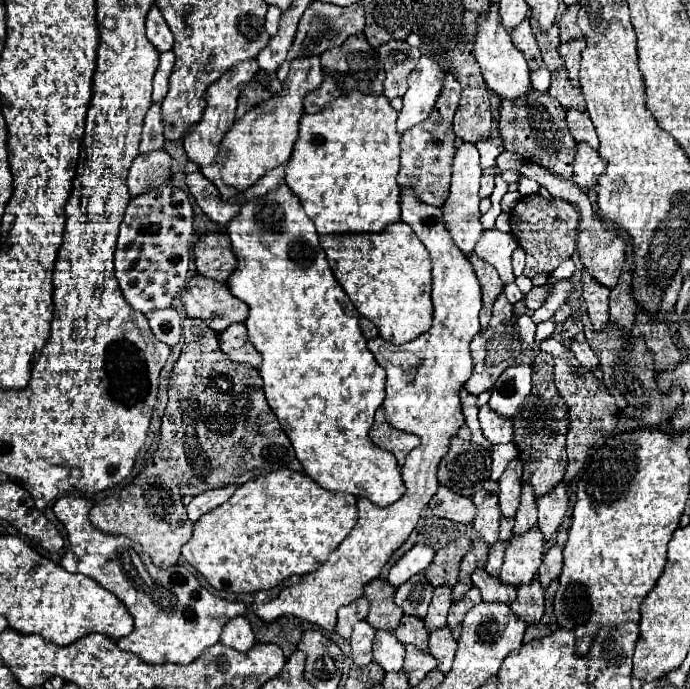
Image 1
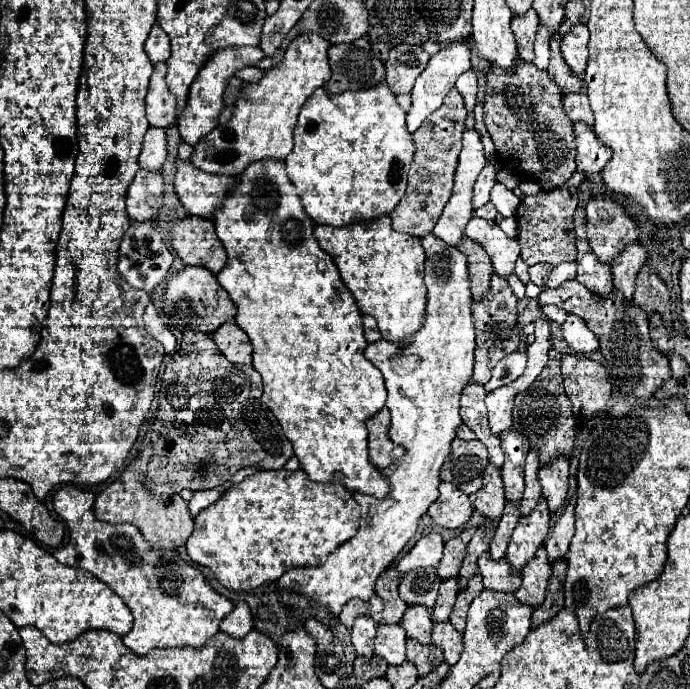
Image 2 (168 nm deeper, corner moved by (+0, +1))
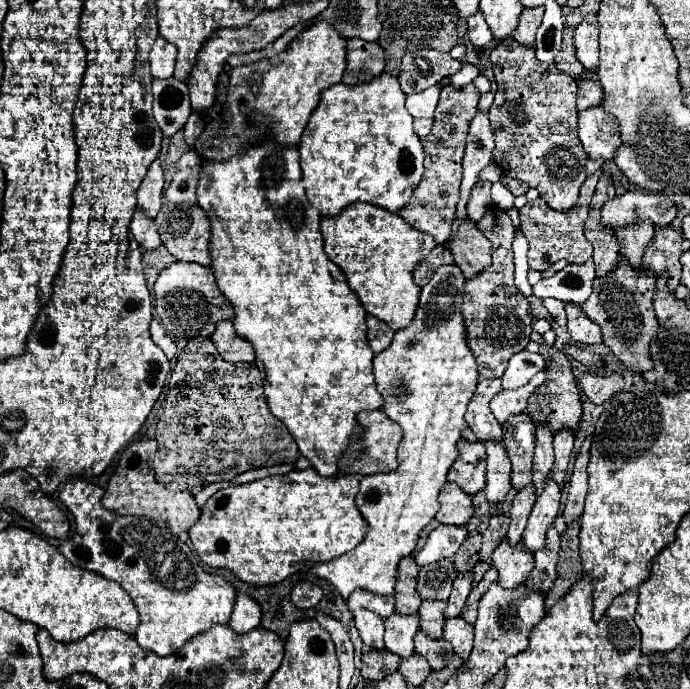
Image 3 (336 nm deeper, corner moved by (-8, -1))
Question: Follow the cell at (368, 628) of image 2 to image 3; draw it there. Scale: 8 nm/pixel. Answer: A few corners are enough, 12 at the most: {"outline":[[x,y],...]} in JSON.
{"outline":[[356,610],[354,622],[368,648],[384,648],[384,620]]}

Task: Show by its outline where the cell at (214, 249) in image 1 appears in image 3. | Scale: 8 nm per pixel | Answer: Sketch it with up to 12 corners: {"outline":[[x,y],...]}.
{"outline":[[162,200],[156,228],[176,260],[210,266],[210,220]]}

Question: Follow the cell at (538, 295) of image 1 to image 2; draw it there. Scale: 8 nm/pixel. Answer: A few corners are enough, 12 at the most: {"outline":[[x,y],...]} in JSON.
{"outline":[[568,280],[540,306],[578,314],[620,396],[648,402],[670,380],[646,312]]}

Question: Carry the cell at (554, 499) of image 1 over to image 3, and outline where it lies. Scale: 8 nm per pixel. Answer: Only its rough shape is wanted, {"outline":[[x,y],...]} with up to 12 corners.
{"outline":[[574,432],[554,434],[554,466],[550,474],[560,486],[566,480]]}

